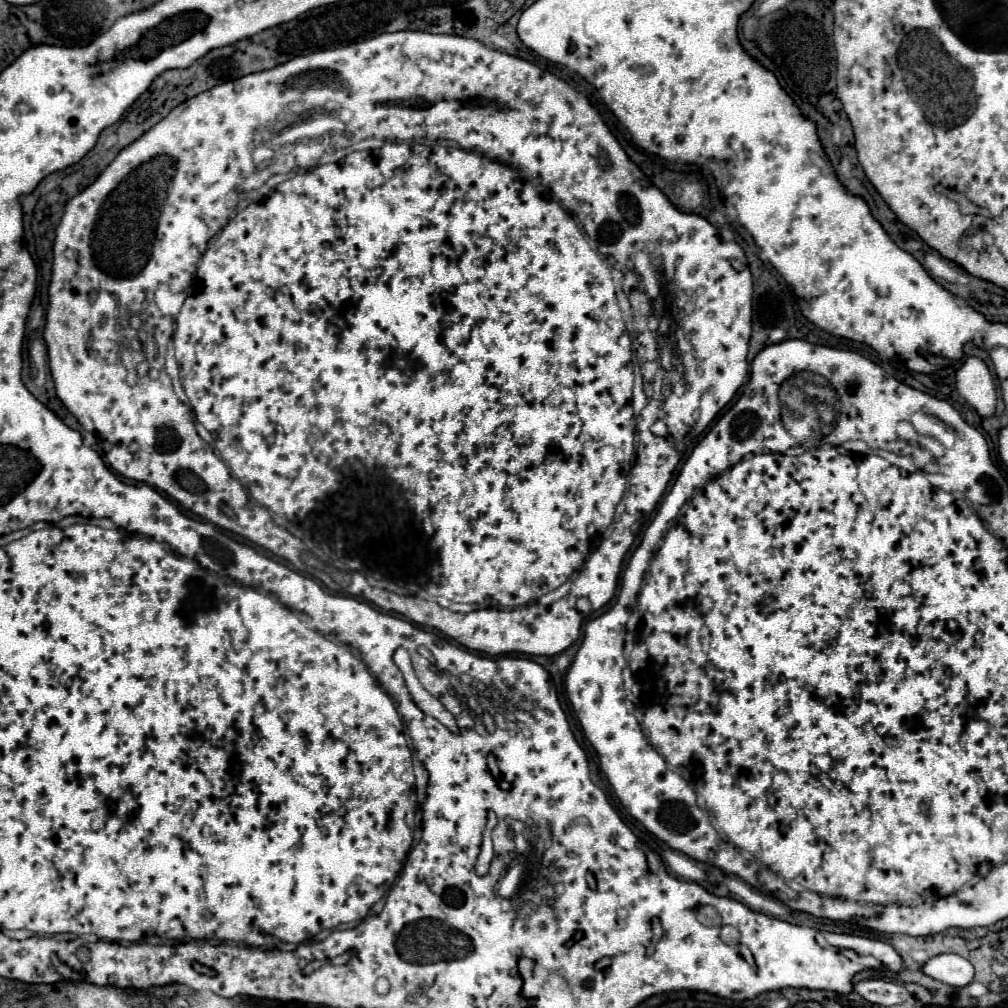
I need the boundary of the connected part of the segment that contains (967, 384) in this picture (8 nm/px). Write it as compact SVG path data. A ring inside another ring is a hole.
M967 357L963 367L957 371L957 391L981 417L991 417L995 413L995 383L981 359Z

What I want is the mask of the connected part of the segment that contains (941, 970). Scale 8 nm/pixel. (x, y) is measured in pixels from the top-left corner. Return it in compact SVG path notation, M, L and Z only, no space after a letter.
M951 953L937 955L931 961L927 961L927 965L923 967L923 973L957 989L969 985L975 977L973 965L965 957L951 955Z

